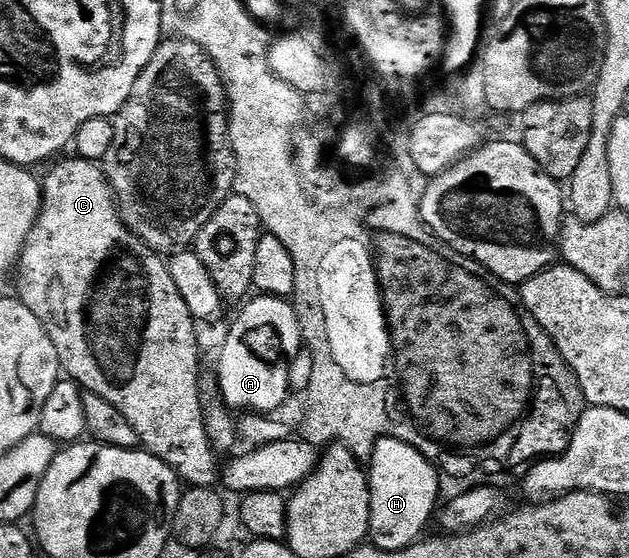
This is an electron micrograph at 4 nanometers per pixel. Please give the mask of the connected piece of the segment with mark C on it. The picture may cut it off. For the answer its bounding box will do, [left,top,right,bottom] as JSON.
[18,155,221,488]

